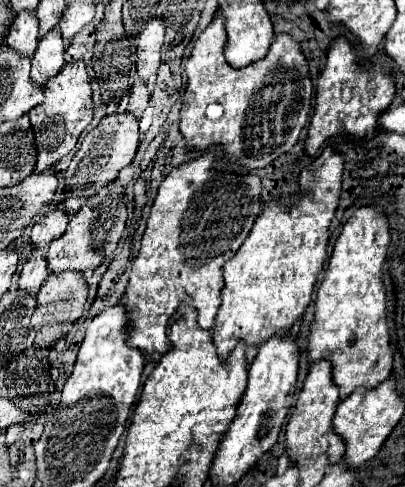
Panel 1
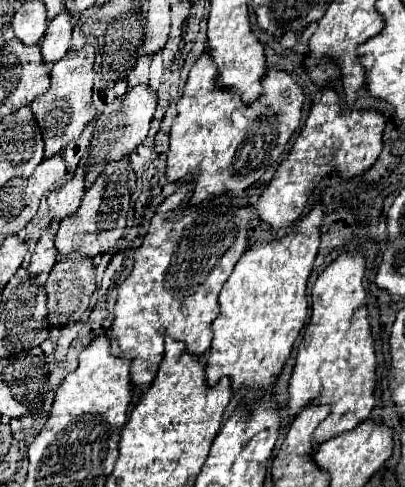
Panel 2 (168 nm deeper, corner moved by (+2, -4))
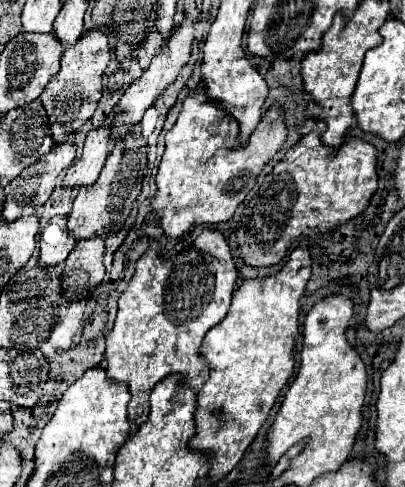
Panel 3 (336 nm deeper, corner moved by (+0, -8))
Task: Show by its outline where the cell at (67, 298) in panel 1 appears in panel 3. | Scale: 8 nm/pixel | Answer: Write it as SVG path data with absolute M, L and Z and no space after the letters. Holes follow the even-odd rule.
M92 236L92 240L78 240L74 250L64 262L62 284L68 284L66 294L76 298L88 298L90 292L104 278L104 240Z

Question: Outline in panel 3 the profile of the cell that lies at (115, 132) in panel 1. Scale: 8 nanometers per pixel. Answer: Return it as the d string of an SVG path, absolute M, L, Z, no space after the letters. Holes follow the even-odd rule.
M184 18L178 26L174 26L174 32L170 34L170 38L164 42L164 46L160 48L160 52L152 58L148 70L136 78L128 90L124 92L120 104L118 104L118 112L114 114L114 130L112 130L112 138L122 138L124 134L128 134L128 130L132 126L136 126L142 120L142 114L146 112L148 106L152 106L152 102L162 94L162 90L166 90L178 76L180 68L188 62L190 58L190 50L192 50L192 42L194 42L194 22L192 18Z

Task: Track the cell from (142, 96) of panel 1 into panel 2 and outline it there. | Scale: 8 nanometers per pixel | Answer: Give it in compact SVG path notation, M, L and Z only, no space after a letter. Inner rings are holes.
M142 54L142 56L138 58L136 66L134 66L134 68L132 68L132 70L130 70L130 72L127 74L129 75L127 78L129 90L136 88L136 86L140 86L140 84L148 86L149 67L151 65L151 62L152 58L150 58L150 56L146 56L146 54Z

